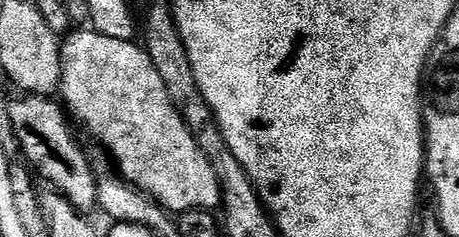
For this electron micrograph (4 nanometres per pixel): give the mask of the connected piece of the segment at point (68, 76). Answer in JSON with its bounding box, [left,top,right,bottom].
[58,27,223,215]

